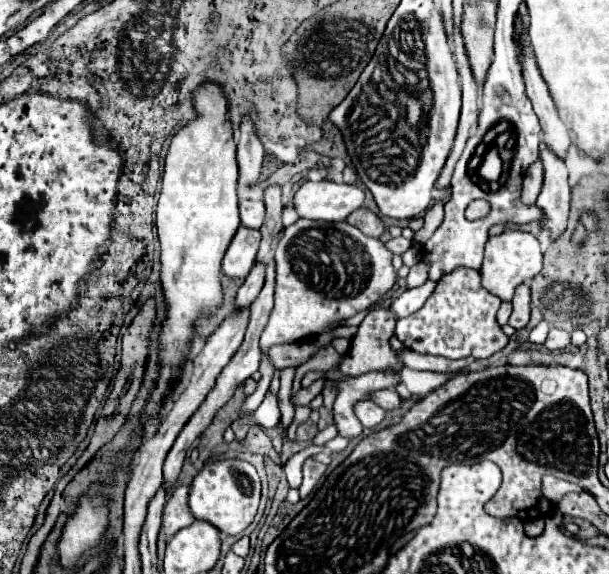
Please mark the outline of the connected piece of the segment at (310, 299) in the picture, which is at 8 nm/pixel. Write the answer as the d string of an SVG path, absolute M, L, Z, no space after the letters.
M298 219L294 225L284 229L274 251L274 261L274 309L260 339L262 349L314 337L334 323L364 311L396 283L392 253L384 243L366 237L346 221L328 223Z

